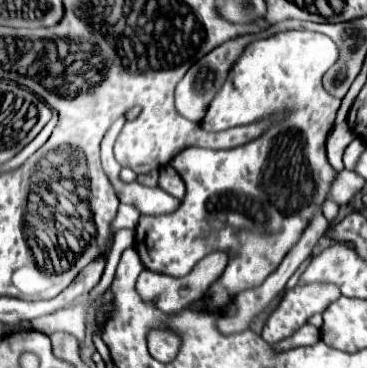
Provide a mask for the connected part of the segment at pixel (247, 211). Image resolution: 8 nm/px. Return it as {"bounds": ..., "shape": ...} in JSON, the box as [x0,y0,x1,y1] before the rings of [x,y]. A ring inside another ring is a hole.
{"bounds":[135,31,341,313],"shape":[[[285,31],[269,39],[251,43],[243,51],[239,61],[231,67],[231,73],[223,89],[211,101],[207,115],[201,121],[201,127],[205,131],[225,131],[229,127],[251,125],[267,117],[275,117],[277,113],[283,111],[291,111],[291,117],[283,119],[281,123],[275,123],[255,141],[249,141],[233,149],[215,151],[215,149],[187,147],[185,151],[181,151],[171,161],[171,167],[181,175],[181,179],[187,185],[187,193],[181,203],[181,209],[177,209],[169,217],[139,219],[135,249],[145,269],[149,271],[183,277],[207,253],[217,249],[229,253],[229,263],[223,275],[211,285],[211,289],[203,297],[203,309],[207,309],[209,313],[223,313],[233,303],[237,293],[259,287],[279,267],[283,257],[299,241],[313,215],[321,209],[321,205],[329,197],[331,183],[335,181],[337,171],[327,161],[325,141],[333,127],[341,99],[331,97],[323,89],[321,77],[337,61],[337,57],[339,57],[337,45],[327,35],[313,33],[313,31]]]}

